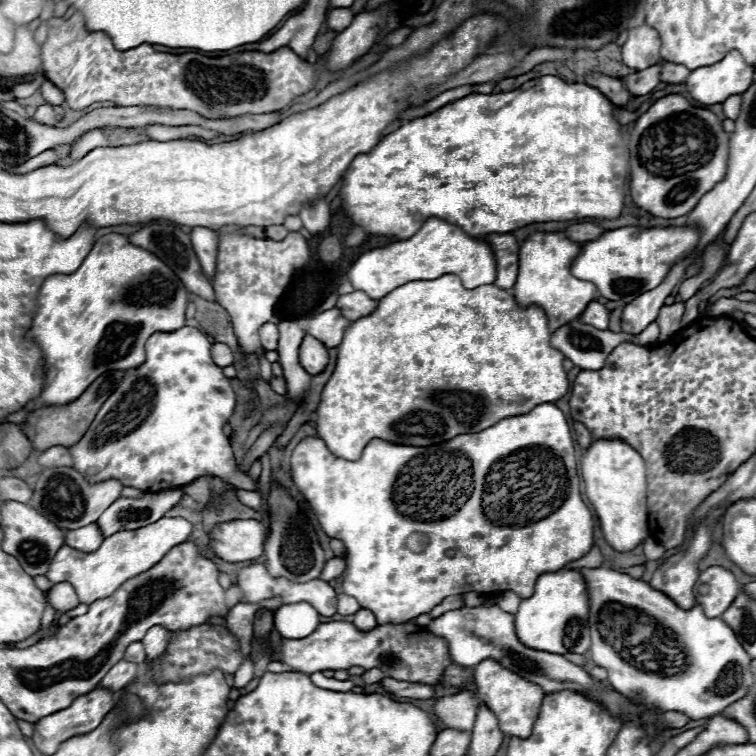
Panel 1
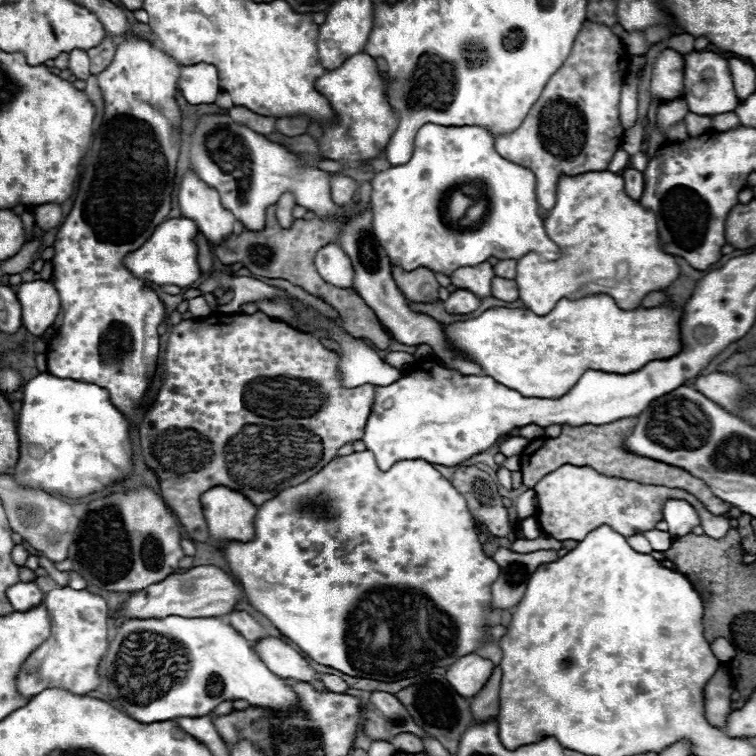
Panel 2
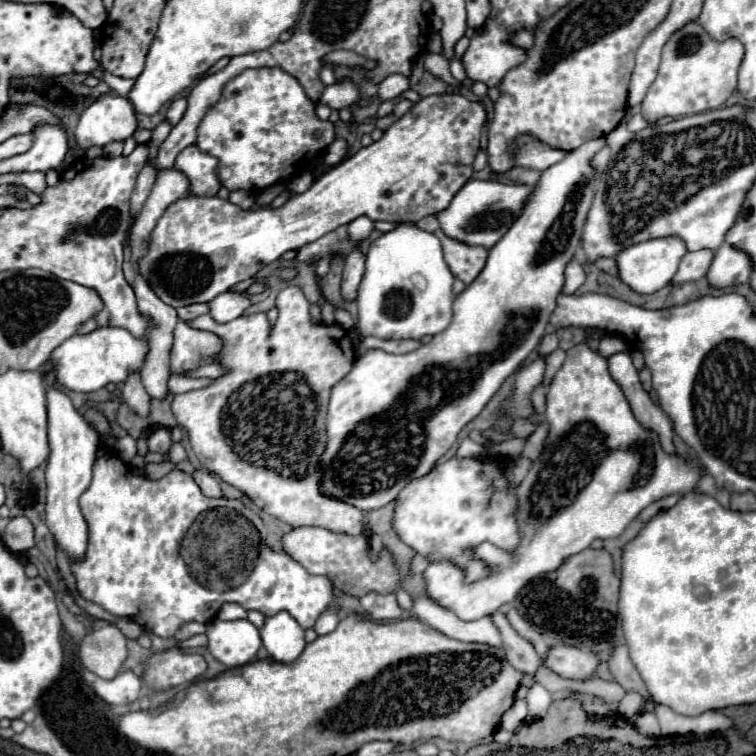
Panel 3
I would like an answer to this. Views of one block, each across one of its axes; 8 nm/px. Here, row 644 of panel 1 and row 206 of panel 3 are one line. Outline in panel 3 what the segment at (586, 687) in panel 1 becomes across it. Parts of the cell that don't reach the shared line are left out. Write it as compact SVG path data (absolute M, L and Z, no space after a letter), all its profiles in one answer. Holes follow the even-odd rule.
M468 180L462 190L452 198L450 206L438 212L438 222L442 230L456 240L462 240L472 246L492 248L522 214L522 208L532 194L532 186L522 184L502 184L496 180Z

